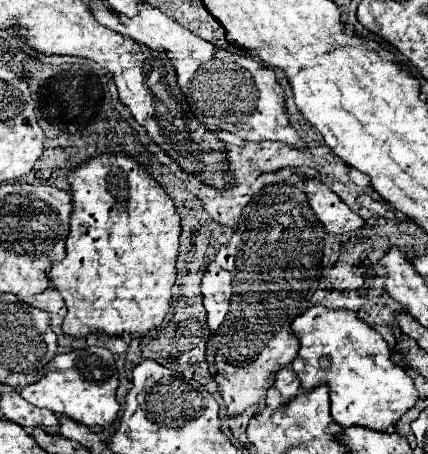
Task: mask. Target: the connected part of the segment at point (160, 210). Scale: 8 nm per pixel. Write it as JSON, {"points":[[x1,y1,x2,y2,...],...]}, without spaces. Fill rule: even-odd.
{"points":[[103,152,99,156,93,156,87,162,75,166,69,172,67,180,69,180,71,196,73,196,71,198,73,210,71,210,71,224,69,224,71,228,69,228,69,234,67,234,67,256,59,264,53,264,49,268,51,284,61,292,61,296,67,304,67,316,63,320,63,332,71,334,71,336,87,336,87,334,93,334,93,332,109,334,109,336,121,336,125,332,141,334,141,336,147,334,151,328,161,324,161,320,169,312,169,304,171,304,171,288,173,288,173,282,175,282,175,260,177,260,177,254,179,254,179,232,181,232,179,214,175,212,173,200,153,180,153,176,149,172,145,172,145,168,137,160,133,160,131,156,127,156,123,152]]}

